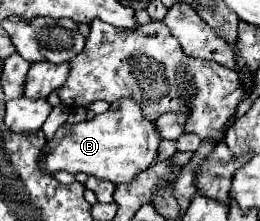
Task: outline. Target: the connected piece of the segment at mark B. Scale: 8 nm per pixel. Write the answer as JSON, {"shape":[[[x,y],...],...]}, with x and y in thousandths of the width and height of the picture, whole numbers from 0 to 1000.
{"shape":[[[458,448],[427,466],[419,502],[396,520],[365,520],[350,548],[288,557],[288,566],[235,566],[173,656],[165,719],[150,756],[173,783],[204,774],[265,774],[265,783],[327,783],[365,792],[388,810],[419,810],[442,837],[504,828],[535,783],[565,774],[581,747],[604,738],[619,611],[596,575],[596,548],[550,520],[542,475],[519,448]]]}

